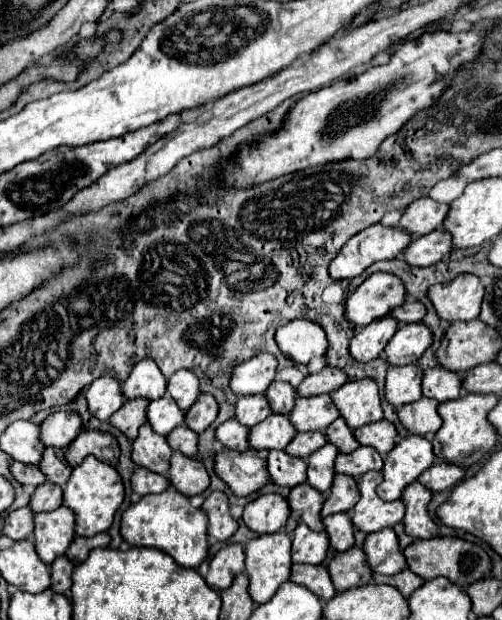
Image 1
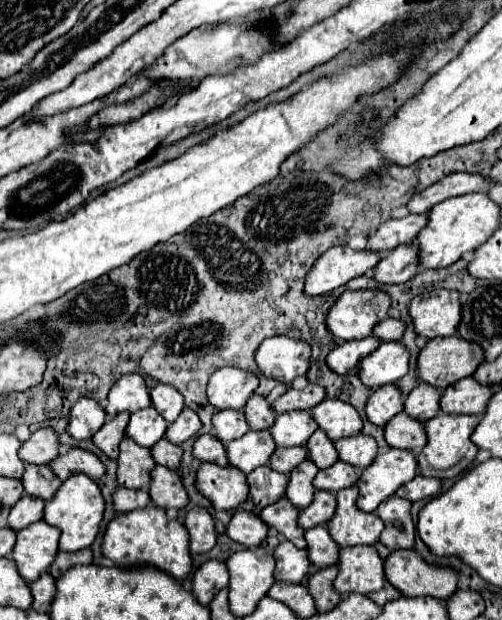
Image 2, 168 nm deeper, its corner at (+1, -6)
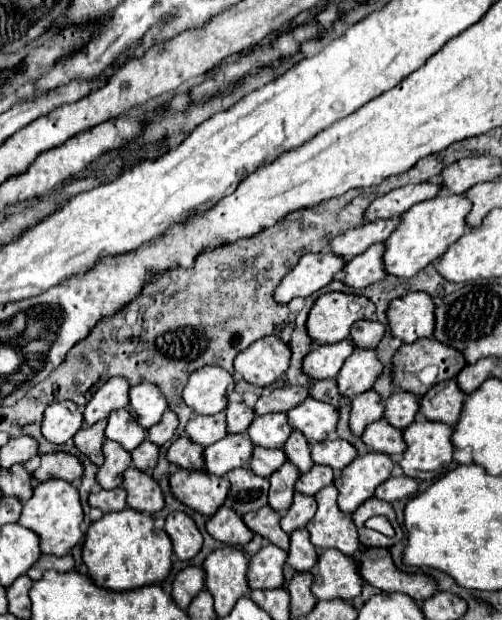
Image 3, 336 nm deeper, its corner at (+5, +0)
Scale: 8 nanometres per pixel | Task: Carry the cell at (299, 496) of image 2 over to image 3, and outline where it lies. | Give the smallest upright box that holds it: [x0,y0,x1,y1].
[268,463,300,513]

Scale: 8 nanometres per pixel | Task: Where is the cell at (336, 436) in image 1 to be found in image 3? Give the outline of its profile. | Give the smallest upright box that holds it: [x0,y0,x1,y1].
[282,431,314,475]

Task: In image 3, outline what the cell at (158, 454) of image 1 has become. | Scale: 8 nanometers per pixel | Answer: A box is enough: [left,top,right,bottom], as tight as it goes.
[96,441,132,489]

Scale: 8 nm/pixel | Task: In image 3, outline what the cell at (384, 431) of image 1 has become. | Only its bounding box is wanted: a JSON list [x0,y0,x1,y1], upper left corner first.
[310,439,356,471]

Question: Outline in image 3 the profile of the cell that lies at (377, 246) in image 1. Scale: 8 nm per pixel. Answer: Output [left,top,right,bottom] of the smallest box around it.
[274,251,344,303]

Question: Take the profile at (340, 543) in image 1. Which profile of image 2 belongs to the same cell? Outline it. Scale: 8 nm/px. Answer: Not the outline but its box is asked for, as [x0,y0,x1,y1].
[304,525,338,567]

